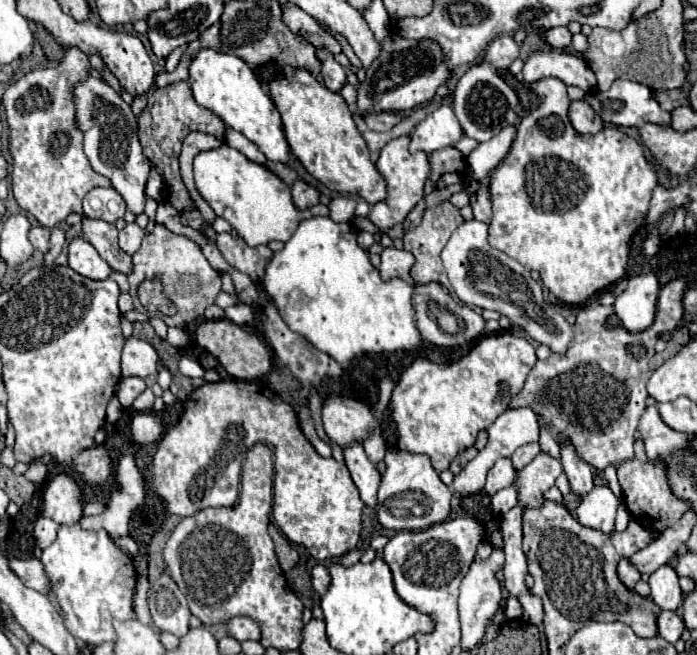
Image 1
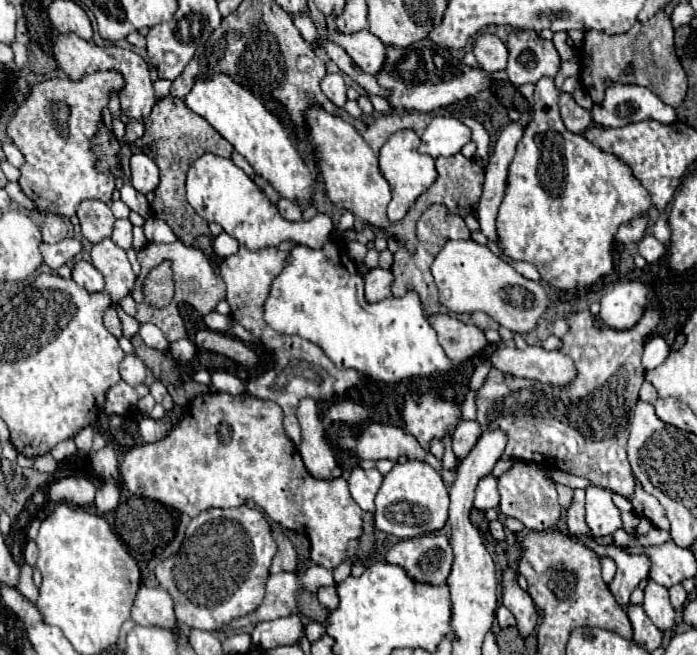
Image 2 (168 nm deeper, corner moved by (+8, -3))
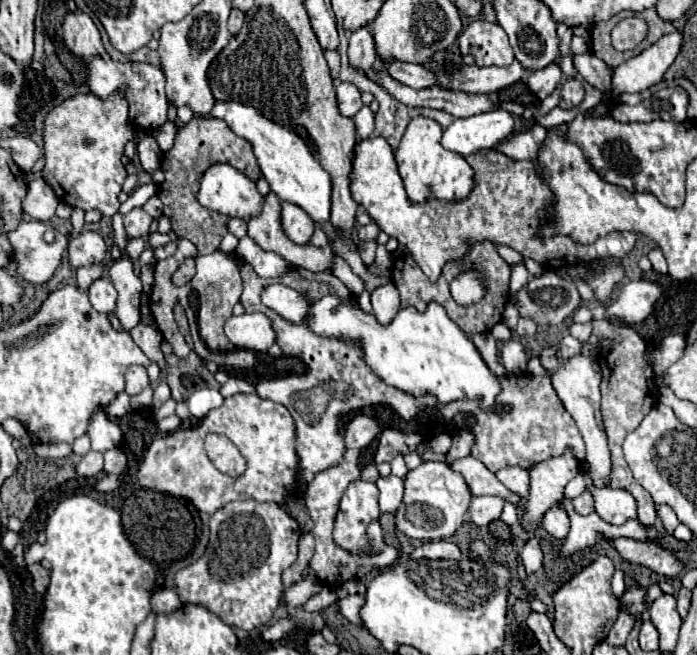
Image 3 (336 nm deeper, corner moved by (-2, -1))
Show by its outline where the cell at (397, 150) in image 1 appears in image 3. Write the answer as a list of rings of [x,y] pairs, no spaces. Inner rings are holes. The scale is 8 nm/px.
[[[418,116],[408,124],[398,148],[394,150],[398,172],[404,180],[404,188],[412,204],[420,204],[428,198],[462,200],[468,196],[470,188],[474,186],[472,180],[474,172],[468,166],[468,162],[460,154],[444,150],[440,146],[440,138],[442,138],[442,126],[430,118]]]

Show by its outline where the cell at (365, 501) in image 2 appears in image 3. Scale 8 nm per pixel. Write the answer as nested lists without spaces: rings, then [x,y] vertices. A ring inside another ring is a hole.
[[[386,476],[386,478],[378,478],[376,486],[380,490],[380,512],[396,512],[398,504],[402,502],[402,494],[404,494],[404,480],[398,476]]]

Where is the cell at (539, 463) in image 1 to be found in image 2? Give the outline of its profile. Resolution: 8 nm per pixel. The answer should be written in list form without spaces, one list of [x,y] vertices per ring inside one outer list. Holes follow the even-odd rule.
[[[514,462],[510,470],[506,470],[498,478],[498,492],[500,492],[500,512],[504,516],[512,516],[524,522],[524,526],[532,532],[554,528],[560,520],[560,504],[556,494],[556,484],[544,474],[544,470],[530,462]]]

